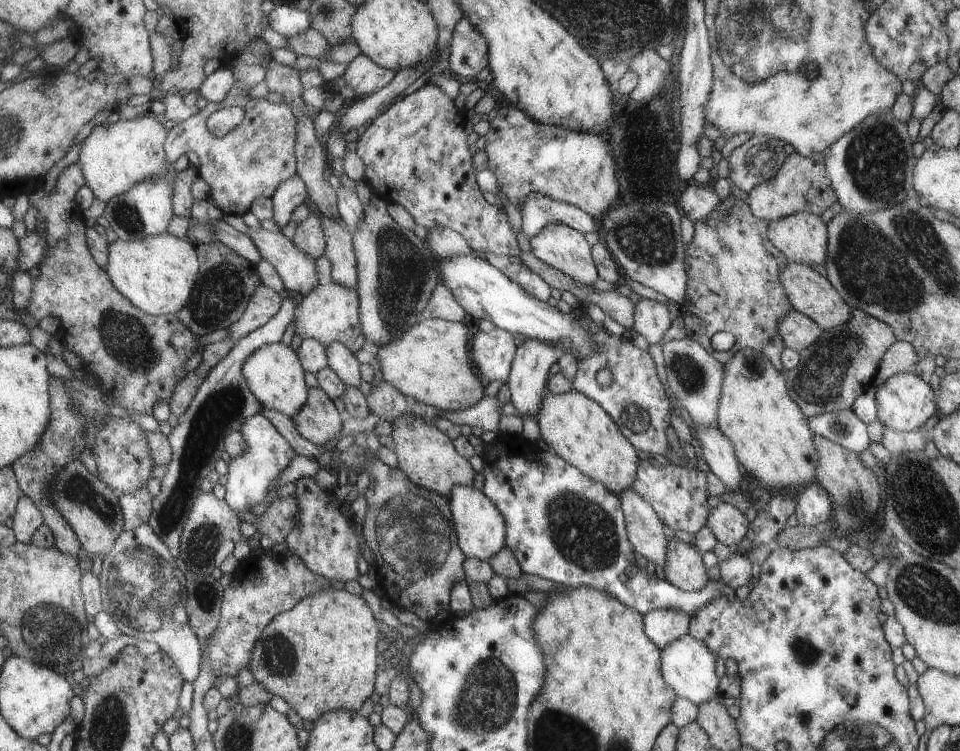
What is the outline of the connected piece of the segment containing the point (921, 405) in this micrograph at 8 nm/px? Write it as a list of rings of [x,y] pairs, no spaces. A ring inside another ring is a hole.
[[[912,371],[896,372],[885,379],[875,396],[877,419],[885,428],[898,431],[910,431],[924,425],[926,420],[936,412],[934,390],[922,380],[920,375]]]

